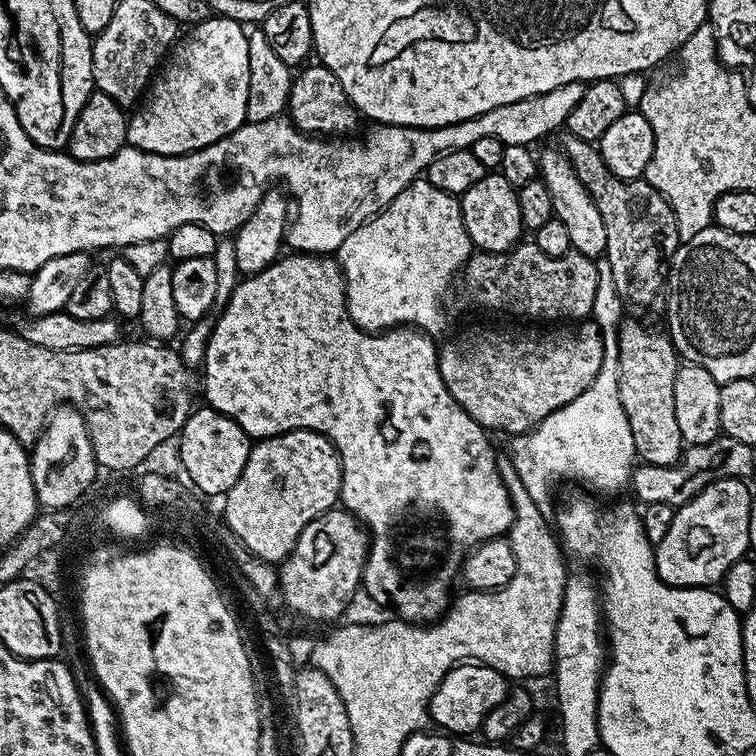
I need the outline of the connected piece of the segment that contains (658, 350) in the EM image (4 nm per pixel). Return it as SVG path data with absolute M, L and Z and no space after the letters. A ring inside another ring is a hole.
M624 322L619 325L620 397L630 422L630 434L634 434L637 457L645 464L668 468L671 464L679 464L686 445L682 430L678 430L678 417L674 414L678 353L671 339L660 332L651 332L640 324Z

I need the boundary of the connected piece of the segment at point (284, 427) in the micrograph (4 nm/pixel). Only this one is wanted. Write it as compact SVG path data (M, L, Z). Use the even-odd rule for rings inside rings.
M287 254L281 255L278 259L271 264L266 270L262 270L253 276L245 276L239 281L236 289L229 301L222 307L220 317L215 317L215 324L212 328L212 336L208 340L206 346L205 358L203 360L202 372L204 372L204 396L206 399L207 407L213 408L215 412L220 412L224 416L230 417L233 422L245 432L253 441L259 442L268 439L270 436L280 436L284 432L292 432L296 428L308 428L312 432L320 432L334 445L340 457L340 498L339 503L342 505L344 511L351 512L356 517L357 521L370 533L370 543L368 546L368 559L364 562L364 575L362 577L363 591L368 591L370 595L376 600L381 600L384 604L389 604L393 608L395 615L401 620L406 620L410 624L419 624L427 626L440 619L450 607L452 596L452 583L458 580L461 575L464 561L469 552L478 544L484 543L485 540L494 540L503 537L508 529L512 527L514 513L512 511L512 498L508 494L508 487L504 484L504 480L500 476L500 471L496 465L498 453L492 449L492 444L488 441L489 433L482 427L480 423L474 418L470 418L470 414L459 404L456 399L450 394L447 384L444 379L440 377L440 369L438 367L437 357L427 356L424 353L424 340L425 337L416 330L388 330L383 334L373 334L365 332L364 329L359 328L350 317L348 317L348 310L344 306L344 283L343 277L340 275L340 266L336 263L335 259L325 258L320 254Z

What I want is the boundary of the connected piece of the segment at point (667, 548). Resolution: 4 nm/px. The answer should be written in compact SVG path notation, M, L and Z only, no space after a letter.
M725 479L718 480L715 483L706 485L694 499L685 504L679 505L674 514L674 522L670 522L670 530L666 530L666 538L662 538L660 544L655 545L654 551L656 554L656 572L665 584L673 584L676 588L706 588L716 586L721 583L726 574L726 570L730 570L730 566L734 566L734 562L745 559L748 547L748 531L750 530L750 502L754 498L754 492L747 488L743 479Z

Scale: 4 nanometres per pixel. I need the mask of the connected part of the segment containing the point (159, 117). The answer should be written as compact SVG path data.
M217 15L203 20L189 32L192 33L171 49L158 75L151 81L142 103L135 109L137 112L131 113L127 139L131 147L163 156L182 155L218 142L233 127L232 115L235 112L237 115L238 105L243 101L248 87L248 32L245 25L228 16Z

